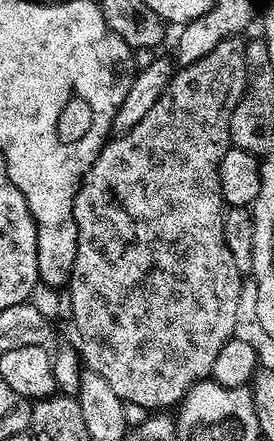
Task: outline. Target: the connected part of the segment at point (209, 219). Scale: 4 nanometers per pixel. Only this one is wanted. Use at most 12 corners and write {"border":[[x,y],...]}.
{"border":[[232,36],[178,67],[73,203],[86,369],[180,405],[243,273],[219,170]]}

